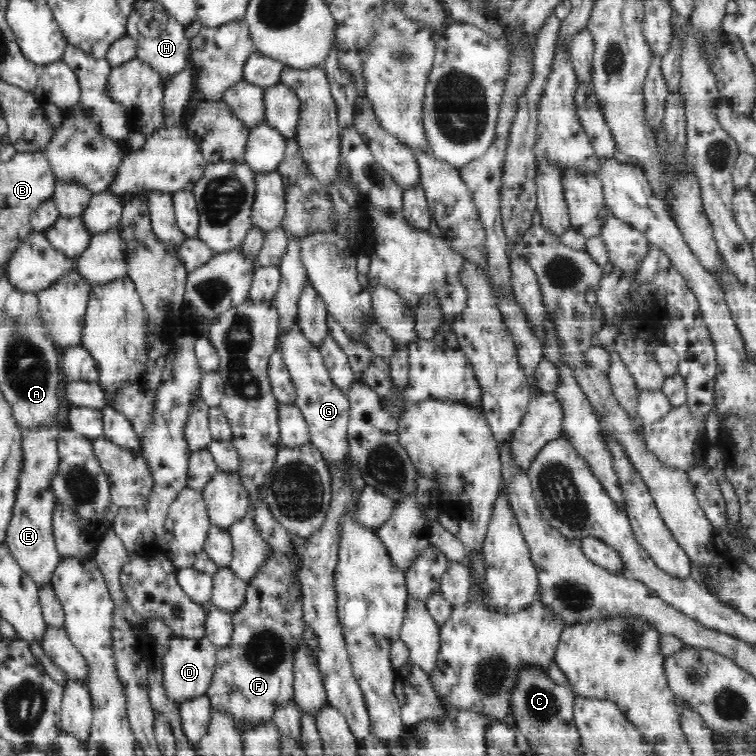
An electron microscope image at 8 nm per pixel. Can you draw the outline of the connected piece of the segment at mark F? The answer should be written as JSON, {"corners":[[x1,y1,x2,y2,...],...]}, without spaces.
{"corners":[[272,552,264,560,264,566,256,572,256,579,246,585,246,602,242,608,232,613,232,640,217,648,216,668,207,697,213,710,227,712,235,723,240,735,248,726,273,722,274,714,280,706,294,698,294,654,303,632,303,594,301,584,294,570,294,562,286,555]]}

